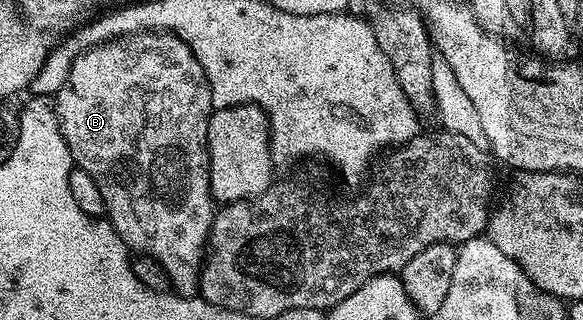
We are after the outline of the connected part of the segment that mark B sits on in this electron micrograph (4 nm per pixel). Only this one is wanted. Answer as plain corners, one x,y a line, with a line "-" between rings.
134,32
103,43
96,43
88,52
83,52
71,64
67,72
67,85
53,99
55,117
59,120
59,129
71,151
71,158
76,169
79,168
95,183
103,204
107,207
106,219
117,230
117,234
132,253
142,254
146,259
154,260
169,281
170,287
179,294
191,294
199,286
199,270
203,267
205,253
209,247
211,223
217,211
216,201
211,194
209,182
209,162
207,161
207,123
213,111
211,91
205,70
193,54
193,50
182,38
173,32

